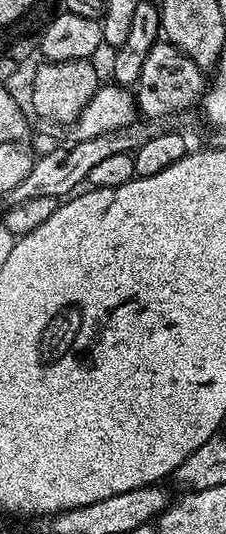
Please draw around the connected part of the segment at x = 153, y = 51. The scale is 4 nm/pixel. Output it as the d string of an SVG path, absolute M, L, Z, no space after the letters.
M157 40L144 57L140 69L140 81L134 87L134 97L139 113L145 119L157 120L179 110L188 110L201 101L206 89L206 74L190 56L186 56L177 46L167 40Z

